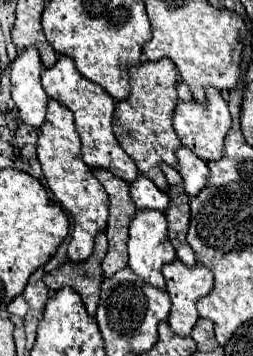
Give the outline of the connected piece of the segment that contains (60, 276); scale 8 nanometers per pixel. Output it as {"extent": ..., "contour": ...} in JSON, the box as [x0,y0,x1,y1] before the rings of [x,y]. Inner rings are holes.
{"extent":[43,232,109,316],"contour":[[[103,232],[97,234],[95,238],[95,250],[93,250],[93,256],[89,256],[87,260],[79,262],[79,264],[63,264],[59,266],[59,270],[53,270],[49,274],[43,276],[43,282],[47,288],[51,290],[61,290],[65,286],[73,288],[87,312],[91,316],[95,316],[97,312],[97,304],[99,304],[99,292],[101,292],[101,280],[103,280],[103,272],[101,272],[101,260],[105,258],[109,250],[109,244],[107,244],[107,236]]]}

